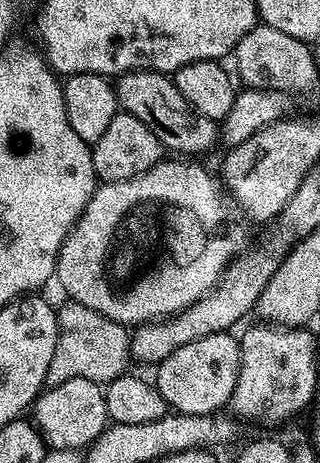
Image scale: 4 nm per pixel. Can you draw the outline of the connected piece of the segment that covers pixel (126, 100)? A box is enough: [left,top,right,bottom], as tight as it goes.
[114,71,218,157]

